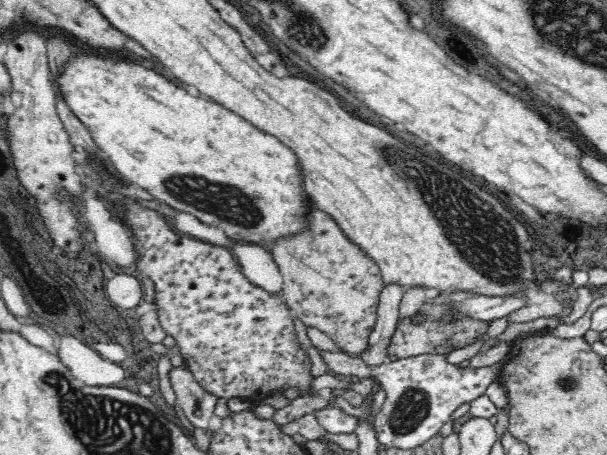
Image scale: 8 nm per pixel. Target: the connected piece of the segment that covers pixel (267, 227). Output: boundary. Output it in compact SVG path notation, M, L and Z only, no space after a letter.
M90 51L72 55L64 63L64 67L60 71L50 71L49 80L55 89L57 99L61 99L64 105L72 112L72 115L84 125L92 140L98 144L101 153L106 155L106 158L116 166L116 169L126 180L132 184L136 183L142 189L146 189L156 200L169 204L174 210L190 213L202 223L221 229L228 237L234 240L242 239L242 241L258 243L262 239L266 239L266 241L272 243L273 239L280 234L297 232L306 225L306 215L310 211L311 205L309 204L311 202L307 199L303 189L298 189L298 185L302 187L302 183L298 181L300 175L294 173L294 153L290 153L292 150L286 149L280 141L274 141L276 138L266 136L266 133L254 129L252 124L248 124L243 117L236 115L233 111L228 111L223 105L206 101L204 97L199 97L194 91L186 93L186 90L171 83L166 77L158 75L150 68L145 68L142 64L124 61L124 59L110 59L110 57L106 59L106 57L100 57L100 55L90 53Z

